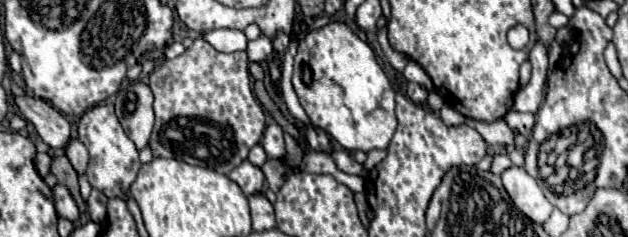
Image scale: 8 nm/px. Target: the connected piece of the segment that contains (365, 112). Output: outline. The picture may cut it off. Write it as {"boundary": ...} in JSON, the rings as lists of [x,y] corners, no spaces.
{"boundary":[[[329,22],[323,28],[309,30],[301,40],[301,46],[293,64],[293,88],[299,96],[301,106],[305,108],[309,120],[329,132],[329,136],[339,142],[345,150],[369,152],[373,148],[387,148],[395,128],[395,88],[385,76],[383,68],[377,64],[375,52],[371,46],[345,22]]]}

